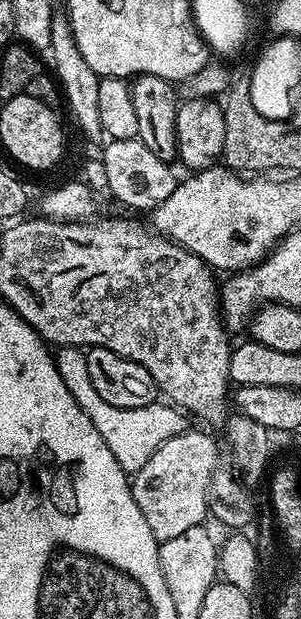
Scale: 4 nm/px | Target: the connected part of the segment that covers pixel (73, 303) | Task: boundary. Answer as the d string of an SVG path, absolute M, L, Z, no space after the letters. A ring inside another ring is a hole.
M104 218L103 222L103 239L99 237L93 237L91 241L91 259L95 261L95 271L87 271L87 273L93 273L87 277L87 281L91 279L91 283L85 283L85 291L83 295L77 293L79 289L79 283L77 281L85 281L85 279L73 279L71 273L67 273L65 277L55 277L53 283L51 283L51 295L45 295L47 299L23 299L23 305L19 303L21 307L20 317L23 318L26 323L35 330L35 332L42 337L48 344L54 345L54 343L64 343L67 347L80 347L80 349L86 347L104 347L109 349L113 353L117 353L121 357L131 359L137 365L141 365L149 373L149 377L155 382L158 394L162 396L167 403L179 408L182 412L188 416L199 418L201 422L208 423L211 427L222 428L229 416L229 408L227 409L227 401L229 405L229 391L227 395L227 385L229 386L230 380L230 359L233 350L232 344L227 344L228 332L225 330L224 320L221 318L221 303L217 298L217 284L215 285L215 279L213 276L212 268L208 267L207 263L203 259L198 259L193 252L188 251L185 247L180 247L178 243L173 239L168 239L166 235L159 231L152 229L150 226L142 227L139 223L134 223L131 219L110 219ZM178 343L183 343L183 355L167 355L171 351L171 347L175 347Z

